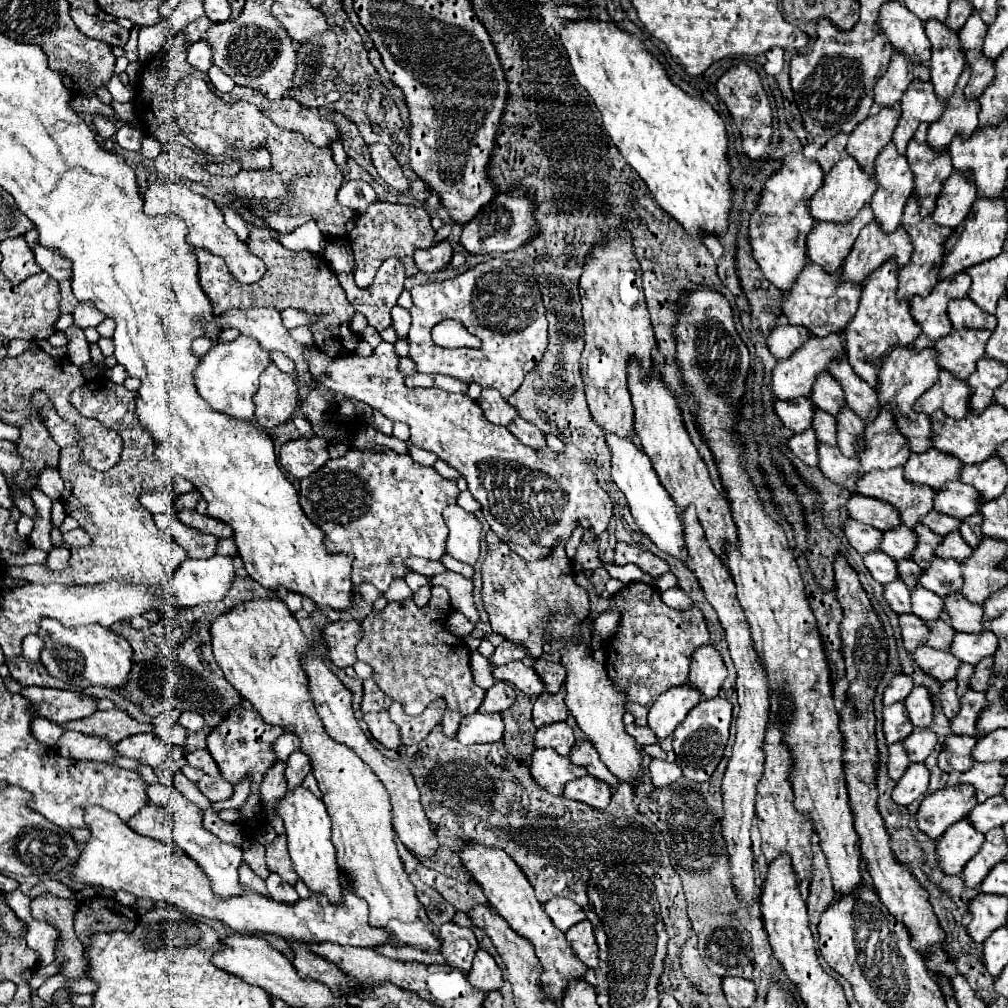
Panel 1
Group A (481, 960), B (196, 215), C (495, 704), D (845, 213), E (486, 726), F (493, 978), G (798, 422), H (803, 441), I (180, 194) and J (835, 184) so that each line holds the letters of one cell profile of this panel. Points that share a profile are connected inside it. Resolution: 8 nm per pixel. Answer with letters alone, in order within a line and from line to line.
A F
B I
C
D J
E
G
H

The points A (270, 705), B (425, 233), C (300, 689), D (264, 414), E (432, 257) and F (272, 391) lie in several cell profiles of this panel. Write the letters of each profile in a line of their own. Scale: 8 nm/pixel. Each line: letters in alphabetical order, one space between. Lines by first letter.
A C
B
D F
E

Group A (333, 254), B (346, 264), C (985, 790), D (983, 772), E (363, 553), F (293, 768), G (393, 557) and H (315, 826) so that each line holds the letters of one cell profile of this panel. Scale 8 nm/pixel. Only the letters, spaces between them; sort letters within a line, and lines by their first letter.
A B
C D
E G
F
H

